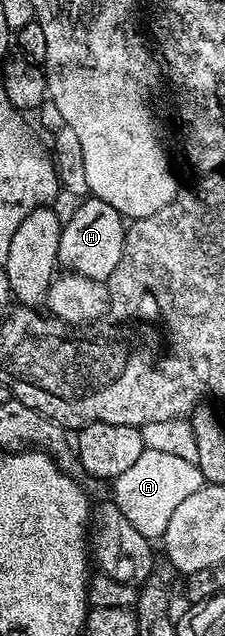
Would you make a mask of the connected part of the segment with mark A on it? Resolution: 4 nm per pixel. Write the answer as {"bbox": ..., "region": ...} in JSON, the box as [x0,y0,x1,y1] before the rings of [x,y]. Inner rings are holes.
{"bbox":[113,448,204,543],"region":[[[144,448],[140,457],[133,462],[133,467],[113,478],[113,500],[121,515],[125,515],[125,519],[129,519],[129,523],[133,523],[133,527],[137,527],[147,541],[155,543],[165,535],[165,527],[169,527],[173,511],[177,511],[179,504],[189,499],[189,495],[193,495],[193,491],[204,484],[201,471],[195,463],[168,452]]]}

